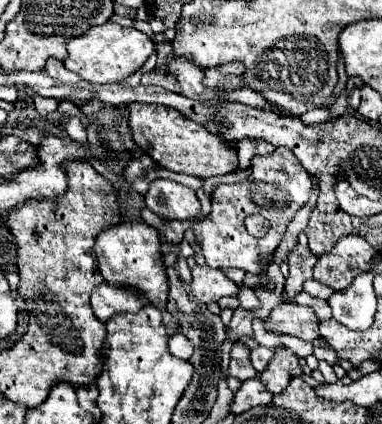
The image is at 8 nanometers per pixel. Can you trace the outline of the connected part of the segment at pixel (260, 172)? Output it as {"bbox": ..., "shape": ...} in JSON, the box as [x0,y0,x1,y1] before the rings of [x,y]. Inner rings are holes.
{"bbox":[193,148,311,272],"shape":[[[277,148],[271,156],[255,156],[251,160],[251,176],[243,182],[221,184],[211,194],[211,214],[193,226],[195,234],[201,240],[201,252],[211,268],[241,268],[245,272],[261,272],[257,264],[259,256],[275,252],[279,246],[287,224],[293,220],[295,212],[309,202],[311,178],[309,172],[297,162],[291,150]],[[249,214],[261,214],[269,220],[271,228],[263,238],[253,238],[243,220]]]}

